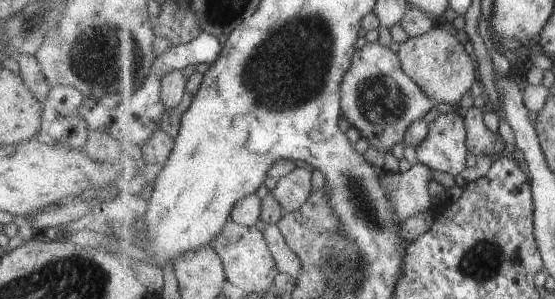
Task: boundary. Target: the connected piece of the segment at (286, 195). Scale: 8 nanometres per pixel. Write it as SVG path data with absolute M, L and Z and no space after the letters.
M296 168L292 173L277 181L271 194L282 203L285 213L290 215L302 209L312 197L312 171L308 168Z

